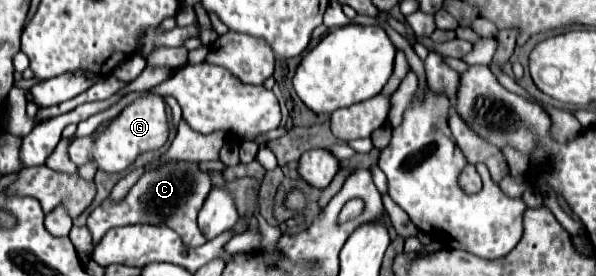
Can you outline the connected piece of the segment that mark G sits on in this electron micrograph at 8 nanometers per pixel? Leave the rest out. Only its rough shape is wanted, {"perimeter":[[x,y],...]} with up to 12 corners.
{"perimeter":[[146,92],[104,130],[74,138],[76,166],[124,172],[168,140],[166,100]]}

